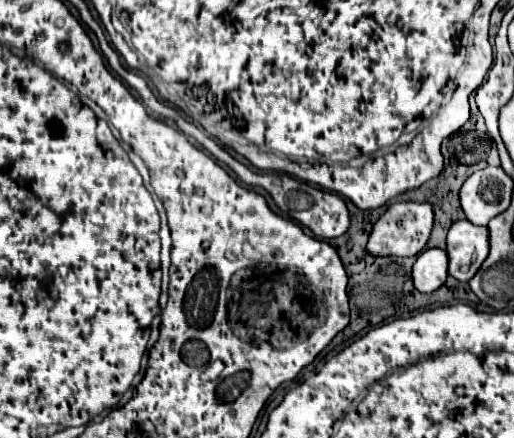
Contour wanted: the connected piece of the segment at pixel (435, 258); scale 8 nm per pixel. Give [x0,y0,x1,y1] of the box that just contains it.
[411,249,449,293]

